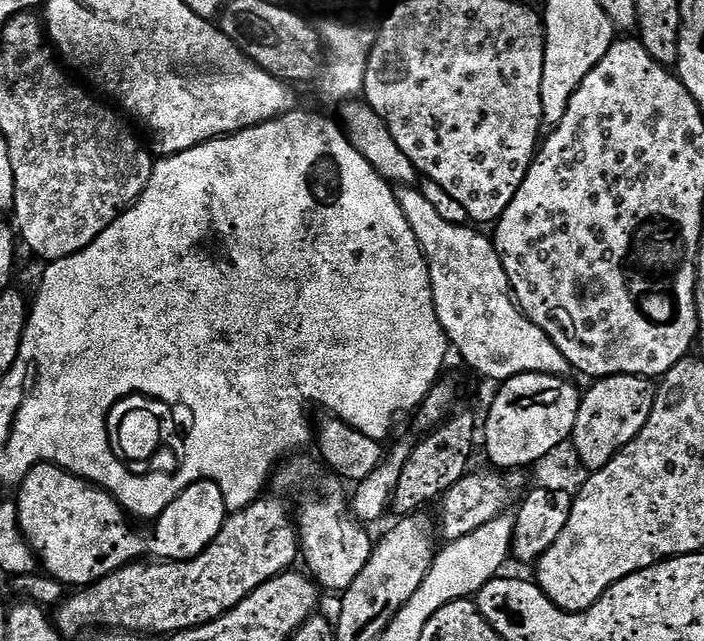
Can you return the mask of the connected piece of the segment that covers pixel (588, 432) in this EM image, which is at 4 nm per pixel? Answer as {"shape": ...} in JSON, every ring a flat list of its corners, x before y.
{"shape":[[605,376,580,398,570,441,589,473,602,470,646,426,656,401,657,385,646,376]]}

